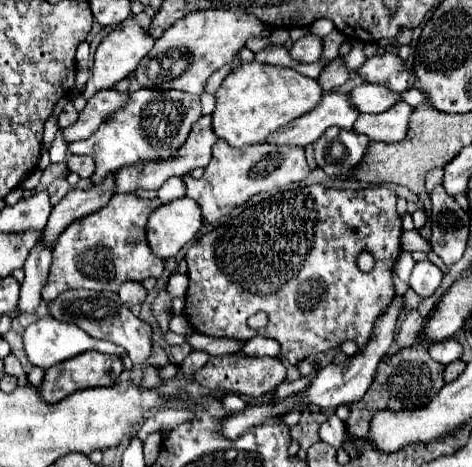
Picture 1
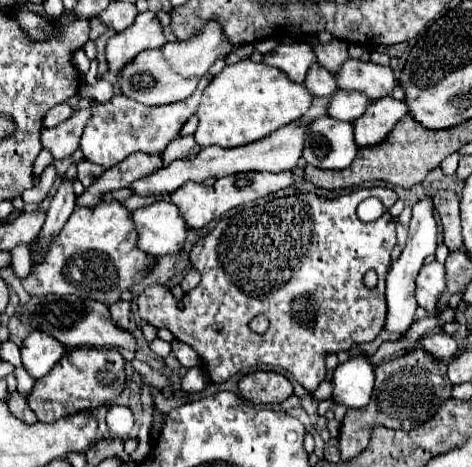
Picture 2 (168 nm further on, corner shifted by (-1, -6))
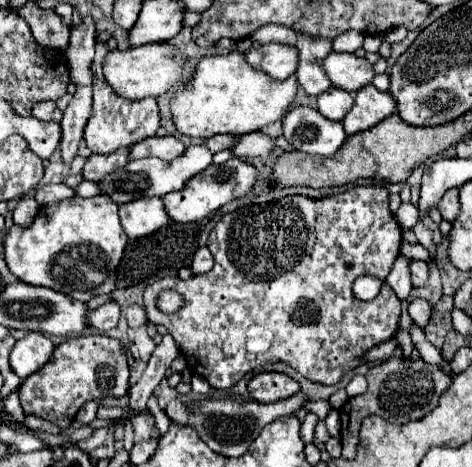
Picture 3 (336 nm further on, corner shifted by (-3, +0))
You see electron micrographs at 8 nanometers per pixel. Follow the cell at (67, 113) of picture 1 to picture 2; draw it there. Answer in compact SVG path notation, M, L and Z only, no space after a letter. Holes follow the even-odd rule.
M58 104L58 106L54 106L54 108L50 108L50 110L46 112L46 116L44 116L44 126L56 126L56 124L64 122L66 118L70 118L72 112L74 112L74 110L72 110L68 104Z

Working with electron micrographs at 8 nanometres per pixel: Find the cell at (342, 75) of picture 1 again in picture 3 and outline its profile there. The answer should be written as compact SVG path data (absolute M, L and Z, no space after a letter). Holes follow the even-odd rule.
M298 32L298 52L300 52L300 66L296 70L298 84L310 96L318 96L332 86L328 80L322 60L332 52L332 42L322 36L310 36L306 32Z

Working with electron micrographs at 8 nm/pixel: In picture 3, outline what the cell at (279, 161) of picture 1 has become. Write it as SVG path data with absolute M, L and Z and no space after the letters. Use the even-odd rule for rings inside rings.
M228 160L224 162L222 166L216 166L212 164L212 168L200 172L200 176L194 176L182 190L178 192L170 192L168 196L164 196L164 204L168 208L168 214L172 220L176 222L182 222L182 224L188 224L188 222L198 222L202 220L204 216L208 216L210 212L222 208L224 204L232 202L234 198L240 198L240 196L246 196L258 182L260 178L260 172L248 164L248 162L242 162L242 160Z

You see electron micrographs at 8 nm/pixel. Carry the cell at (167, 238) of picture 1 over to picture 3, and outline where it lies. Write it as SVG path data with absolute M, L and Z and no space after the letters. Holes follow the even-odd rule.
M138 198L120 206L120 222L130 240L150 236L160 228L166 228L170 216L162 198Z

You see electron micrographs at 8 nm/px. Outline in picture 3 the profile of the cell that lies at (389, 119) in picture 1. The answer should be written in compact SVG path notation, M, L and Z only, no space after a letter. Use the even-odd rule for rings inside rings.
M370 84L360 88L360 92L356 92L354 106L342 122L348 136L352 136L376 126L394 112L396 112L396 100L388 96L388 92L380 92Z

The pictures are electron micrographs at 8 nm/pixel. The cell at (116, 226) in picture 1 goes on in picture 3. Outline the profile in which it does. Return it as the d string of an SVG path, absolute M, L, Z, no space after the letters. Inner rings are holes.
M108 196L72 198L40 208L28 228L12 226L4 238L4 254L10 272L34 286L46 286L80 302L116 288L116 268L122 260L128 236L118 220L118 204Z

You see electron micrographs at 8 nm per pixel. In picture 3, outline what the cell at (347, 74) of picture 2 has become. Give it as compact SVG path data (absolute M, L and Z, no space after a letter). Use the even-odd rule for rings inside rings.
M338 52L326 56L324 70L334 86L348 92L358 92L362 86L372 84L372 78L376 74L374 66L366 58Z

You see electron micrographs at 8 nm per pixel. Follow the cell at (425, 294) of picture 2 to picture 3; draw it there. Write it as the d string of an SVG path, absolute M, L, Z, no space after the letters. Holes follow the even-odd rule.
M412 260L412 284L416 288L420 286L426 286L430 278L430 266L426 262L420 262L420 260Z

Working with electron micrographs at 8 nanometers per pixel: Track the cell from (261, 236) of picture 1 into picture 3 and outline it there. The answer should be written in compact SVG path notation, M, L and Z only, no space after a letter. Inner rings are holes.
M358 186L358 188L352 188L348 192L342 192L342 194L336 194L336 196L328 196L328 198L320 198L320 200L312 200L308 196L286 196L286 198L280 198L280 200L274 200L274 202L268 202L268 204L252 204L252 206L244 206L240 210L234 210L234 212L228 212L220 218L220 222L216 224L216 228L210 232L208 236L208 250L212 250L212 256L214 256L214 266L210 272L206 274L200 274L200 276L194 276L190 280L180 280L180 278L162 278L162 280L156 280L154 284L146 286L144 290L144 308L146 308L146 314L148 314L148 320L154 322L154 324L162 324L176 340L178 348L188 356L188 370L192 374L198 374L202 376L206 382L210 382L210 386L214 388L220 388L220 390L226 390L230 386L234 386L246 372L266 364L266 362L284 362L288 366L292 366L296 372L300 372L304 378L308 378L310 382L316 382L316 384L336 384L342 376L346 376L348 372L352 372L358 364L360 364L360 358L366 350L370 350L372 346L392 338L398 330L398 322L400 322L400 300L396 300L396 294L392 292L392 288L388 288L388 284L384 282L386 274L390 272L396 256L400 254L400 244L402 244L402 230L388 206L388 198L390 198L390 192L384 188L384 186ZM358 276L374 276L374 278L380 278L382 280L382 288L378 292L378 296L370 302L364 302L360 298L354 296L352 292L352 284ZM162 290L176 290L180 292L180 296L184 298L184 304L178 312L174 314L164 314L158 306L156 306L156 300L158 300L158 294Z

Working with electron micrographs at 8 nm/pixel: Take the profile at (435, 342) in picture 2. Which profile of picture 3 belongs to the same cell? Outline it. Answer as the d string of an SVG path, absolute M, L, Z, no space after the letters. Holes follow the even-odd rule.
M414 298L408 306L408 312L410 312L410 318L414 320L414 324L418 324L420 328L428 326L432 320L432 306L422 298Z

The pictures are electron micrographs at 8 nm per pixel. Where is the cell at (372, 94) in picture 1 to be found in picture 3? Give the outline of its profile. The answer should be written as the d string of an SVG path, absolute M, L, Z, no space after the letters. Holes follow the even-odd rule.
M336 86L318 96L318 110L322 116L330 120L342 120L352 106L354 106L354 96Z

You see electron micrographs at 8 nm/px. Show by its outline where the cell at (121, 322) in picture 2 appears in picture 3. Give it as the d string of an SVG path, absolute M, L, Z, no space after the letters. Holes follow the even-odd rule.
M108 302L96 310L92 310L92 326L98 332L108 332L118 326L120 320L120 306L116 302Z

